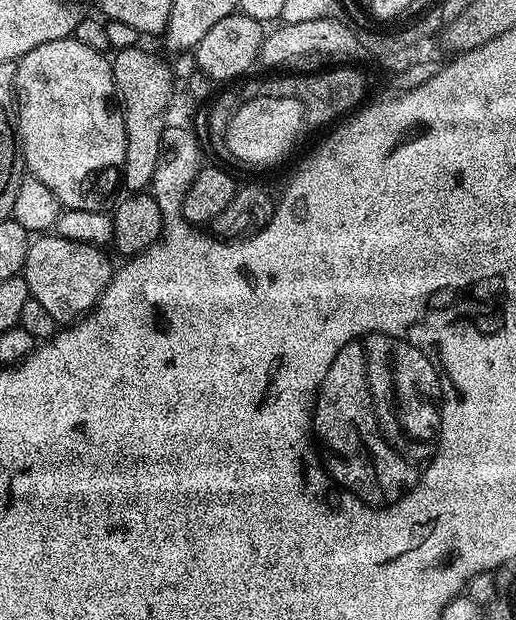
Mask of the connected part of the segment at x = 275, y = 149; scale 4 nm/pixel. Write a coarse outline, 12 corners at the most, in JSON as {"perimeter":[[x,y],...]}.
{"perimeter":[[296,98],[243,102],[226,150],[268,166],[291,152],[306,111]]}

